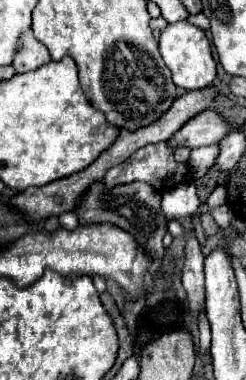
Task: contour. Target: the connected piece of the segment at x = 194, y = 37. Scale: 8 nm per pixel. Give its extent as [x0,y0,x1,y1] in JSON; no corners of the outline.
[158,20,216,90]

